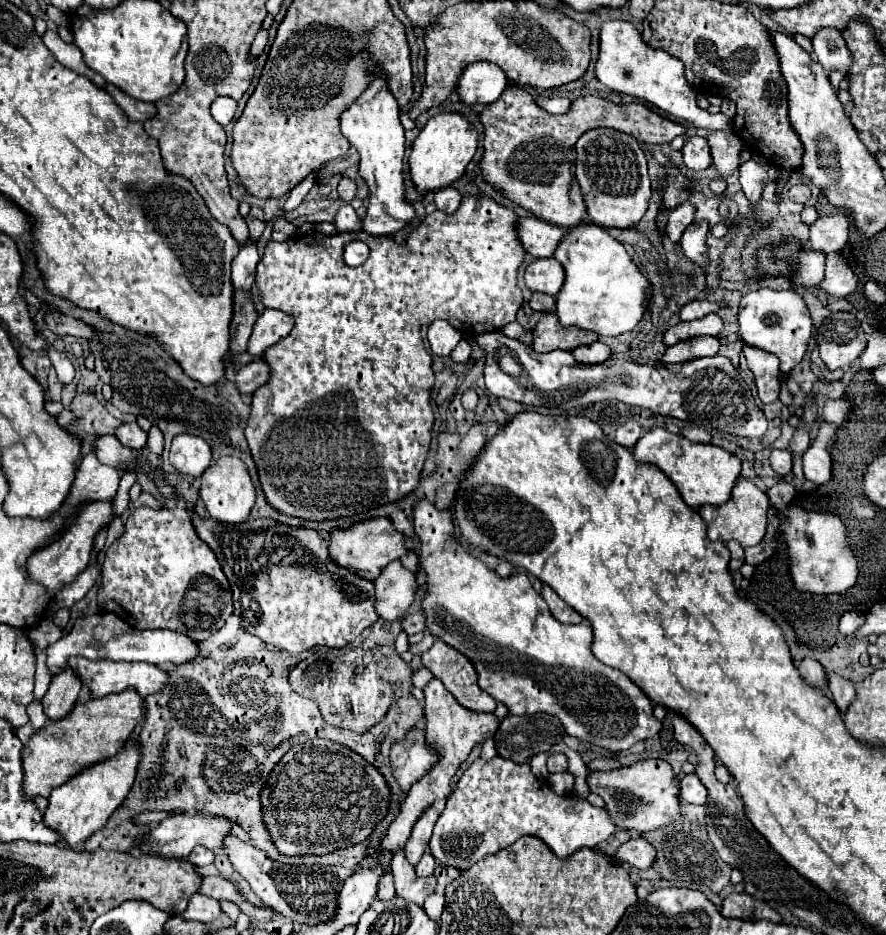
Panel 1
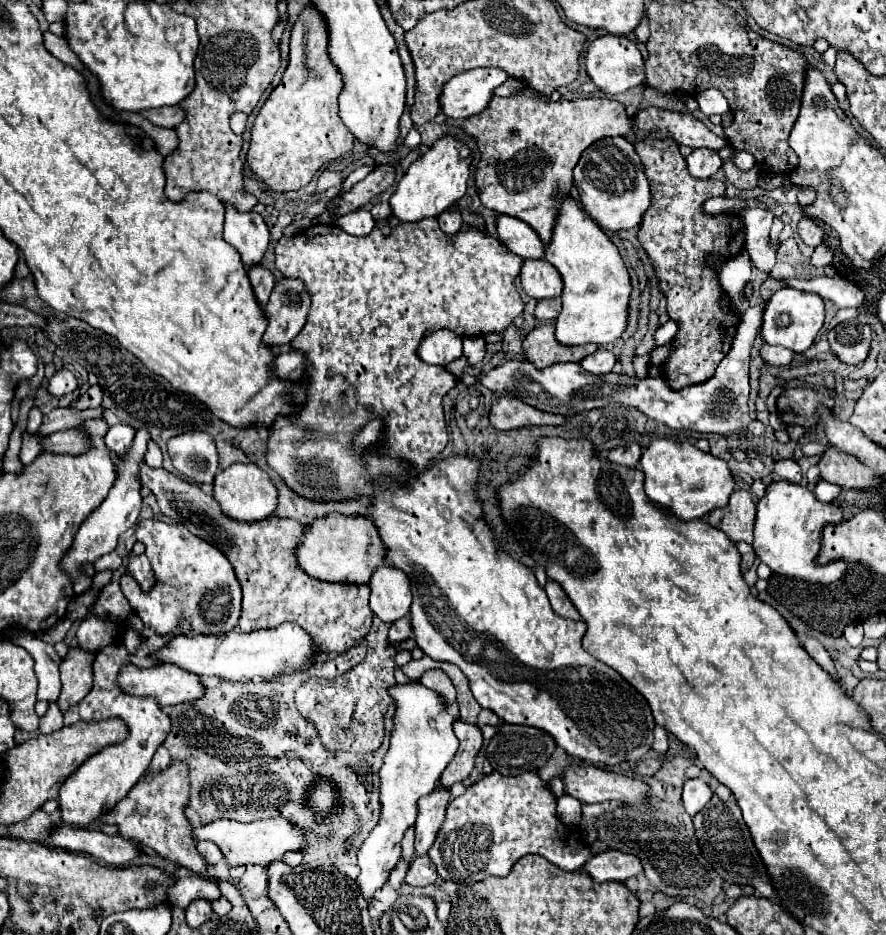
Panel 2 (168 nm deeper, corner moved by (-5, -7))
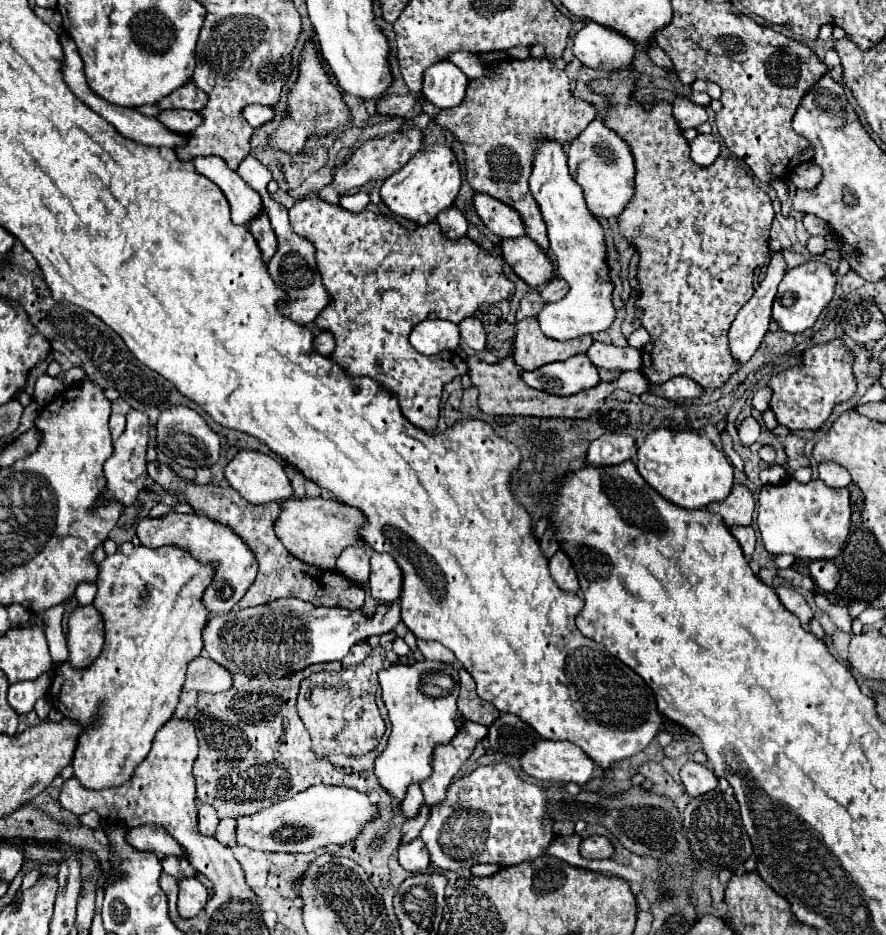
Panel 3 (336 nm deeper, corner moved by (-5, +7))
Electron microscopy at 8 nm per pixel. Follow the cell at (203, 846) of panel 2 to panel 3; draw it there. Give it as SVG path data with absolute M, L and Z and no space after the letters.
M201 806L199 808L199 830L201 830L201 834L215 838L217 824L219 824L219 818L217 818L215 810L211 806Z

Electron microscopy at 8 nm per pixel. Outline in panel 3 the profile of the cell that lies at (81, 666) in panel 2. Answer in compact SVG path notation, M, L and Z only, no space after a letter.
M79 606L69 616L67 632L69 664L75 670L89 668L103 648L103 622L93 606Z

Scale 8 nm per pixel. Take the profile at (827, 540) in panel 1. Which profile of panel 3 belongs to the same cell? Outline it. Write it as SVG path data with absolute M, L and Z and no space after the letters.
M791 478L781 484L767 484L759 492L757 512L759 532L771 554L793 554L803 560L833 560L849 534L851 502L847 488L829 488L821 480L801 484Z

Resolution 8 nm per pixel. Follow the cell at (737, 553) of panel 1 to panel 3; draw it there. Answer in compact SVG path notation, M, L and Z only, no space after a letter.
M733 526L731 534L737 538L737 542L743 548L745 558L749 560L751 554L753 554L753 550L755 550L755 532L753 532L753 528L751 526Z

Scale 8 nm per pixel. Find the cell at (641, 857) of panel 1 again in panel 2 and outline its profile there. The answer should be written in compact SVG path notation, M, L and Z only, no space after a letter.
M605 850L589 858L585 872L597 882L625 882L631 876L643 874L641 862L631 854L621 854L617 850Z

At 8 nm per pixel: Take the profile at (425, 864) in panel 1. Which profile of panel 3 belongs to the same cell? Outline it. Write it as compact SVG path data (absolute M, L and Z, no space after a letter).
M415 838L415 842L409 842L405 846L399 846L399 864L411 872L421 874L429 868L429 850L421 838Z

